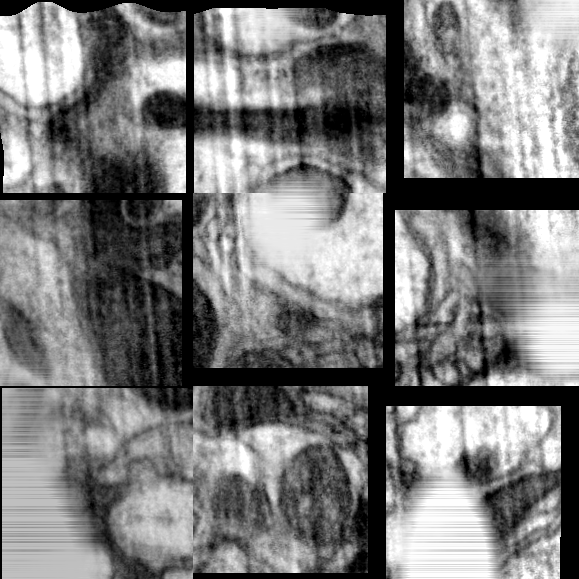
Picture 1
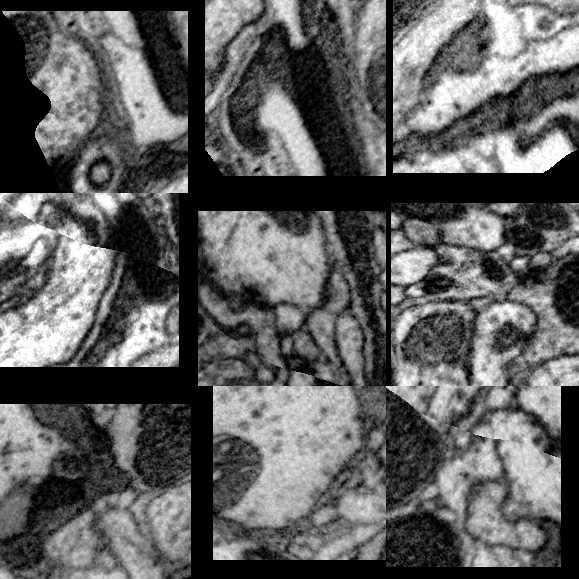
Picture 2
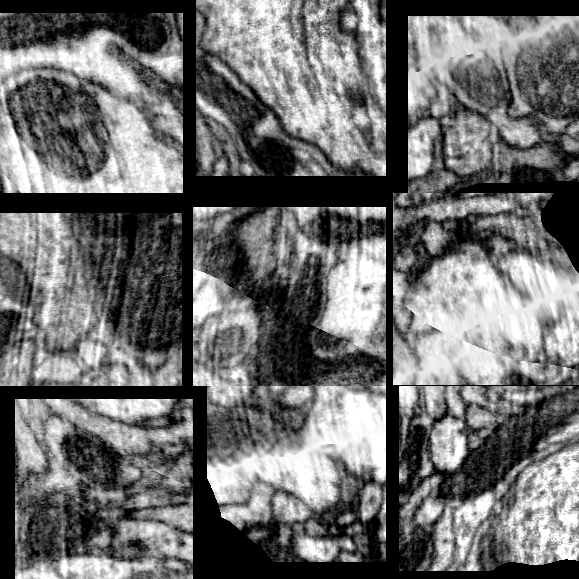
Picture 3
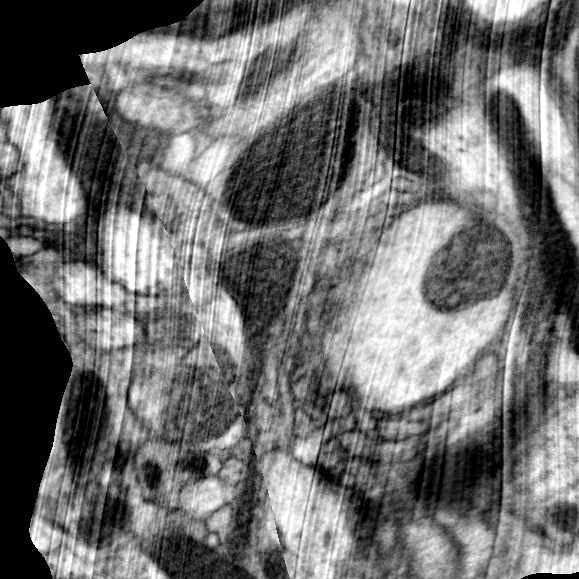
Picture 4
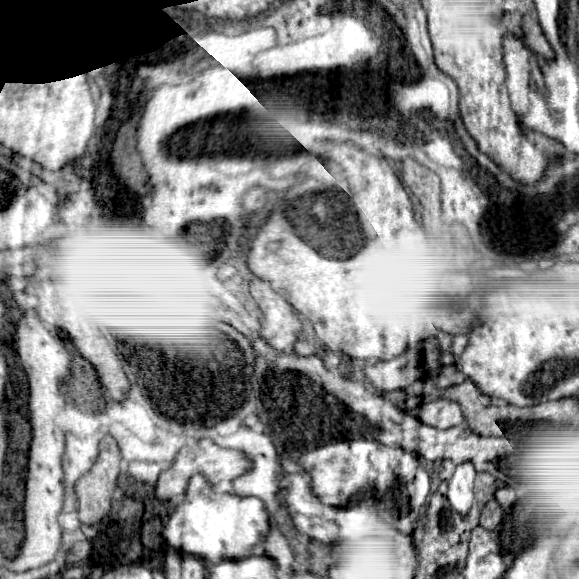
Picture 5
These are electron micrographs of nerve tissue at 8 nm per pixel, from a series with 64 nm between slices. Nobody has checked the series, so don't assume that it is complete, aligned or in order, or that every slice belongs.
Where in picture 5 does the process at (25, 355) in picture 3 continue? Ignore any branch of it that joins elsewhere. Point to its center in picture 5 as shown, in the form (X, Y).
(95, 494)

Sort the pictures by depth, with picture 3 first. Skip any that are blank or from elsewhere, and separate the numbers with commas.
3, 1, 4, 2, 5

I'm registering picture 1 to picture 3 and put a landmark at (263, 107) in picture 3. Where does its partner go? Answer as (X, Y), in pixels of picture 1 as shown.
(506, 245)

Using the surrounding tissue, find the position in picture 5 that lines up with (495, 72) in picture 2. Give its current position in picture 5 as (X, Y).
(44, 398)

